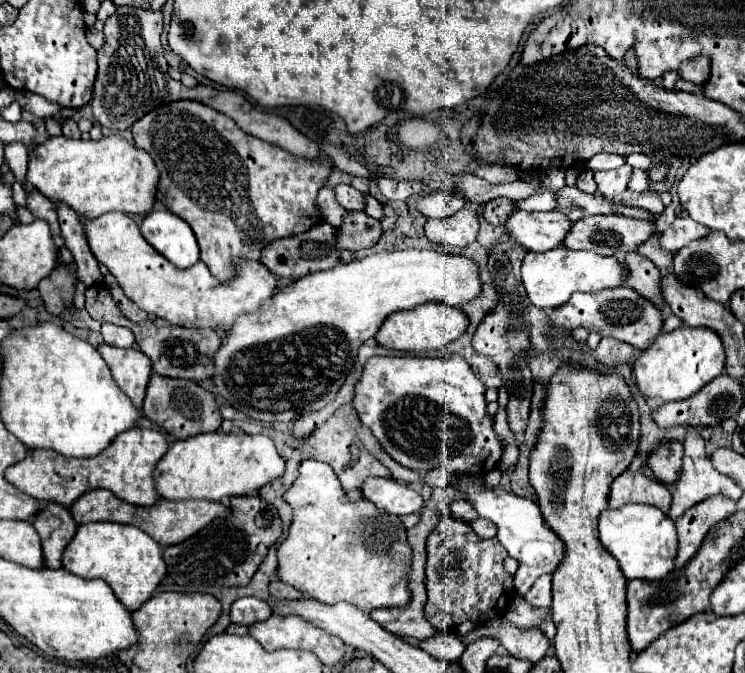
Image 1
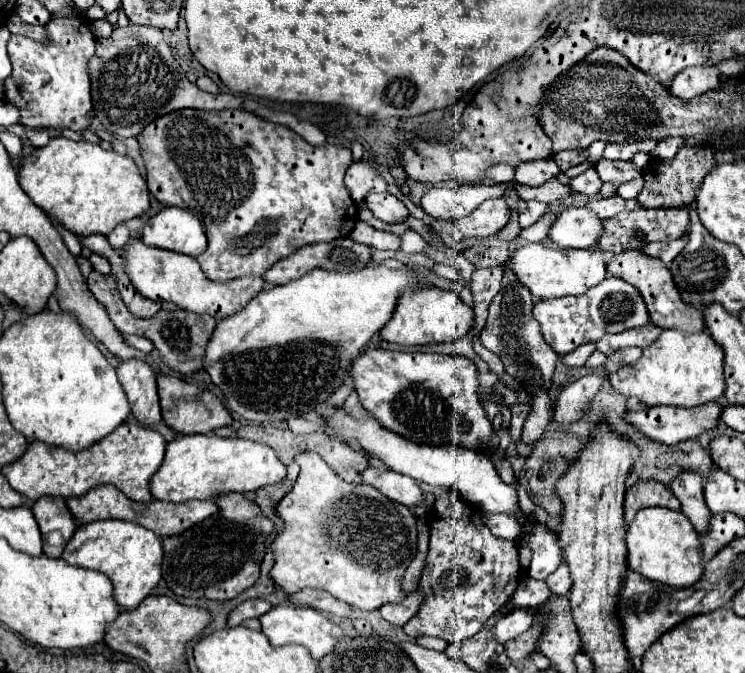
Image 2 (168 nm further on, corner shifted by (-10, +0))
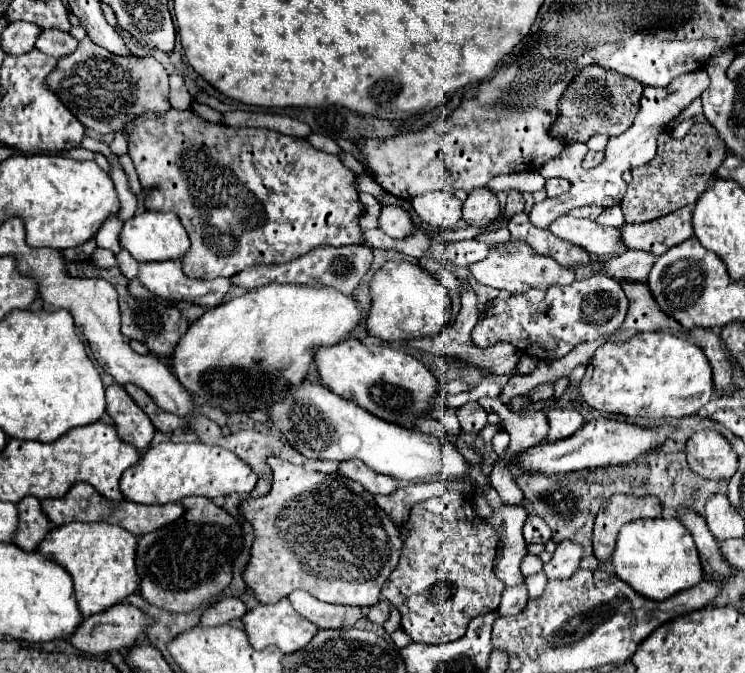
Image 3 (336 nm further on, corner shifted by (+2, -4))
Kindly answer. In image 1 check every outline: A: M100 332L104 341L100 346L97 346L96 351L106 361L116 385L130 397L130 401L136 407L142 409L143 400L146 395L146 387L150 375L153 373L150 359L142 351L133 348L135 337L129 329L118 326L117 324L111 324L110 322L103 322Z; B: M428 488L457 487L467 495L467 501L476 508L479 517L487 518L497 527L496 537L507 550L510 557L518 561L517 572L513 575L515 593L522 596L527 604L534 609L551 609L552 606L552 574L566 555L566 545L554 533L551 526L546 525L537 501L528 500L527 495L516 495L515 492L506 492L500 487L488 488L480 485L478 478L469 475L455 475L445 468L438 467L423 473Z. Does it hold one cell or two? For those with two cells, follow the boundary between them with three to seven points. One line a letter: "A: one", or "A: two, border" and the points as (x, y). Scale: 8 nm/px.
A: two, border (103, 343), (118, 345), (132, 348)
B: two, border (551, 575), (548, 573), (543, 574), (527, 590), (523, 597)

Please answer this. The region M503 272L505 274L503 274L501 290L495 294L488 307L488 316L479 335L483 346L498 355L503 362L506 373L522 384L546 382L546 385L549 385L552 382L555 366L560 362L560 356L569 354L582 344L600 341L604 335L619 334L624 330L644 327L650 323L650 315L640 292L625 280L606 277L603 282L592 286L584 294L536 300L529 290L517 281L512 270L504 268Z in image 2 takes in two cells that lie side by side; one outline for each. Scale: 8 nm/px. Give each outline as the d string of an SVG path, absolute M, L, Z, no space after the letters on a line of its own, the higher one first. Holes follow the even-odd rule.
M504 268L501 290L488 307L488 316L479 332L480 340L492 353L498 355L504 364L506 373L520 383L546 382L551 384L555 366L560 362L559 354L548 346L542 337L540 324L533 318L532 309L536 298L525 286L517 281L512 270Z
M616 277L604 278L584 294L536 300L532 313L540 324L544 341L559 356L569 354L582 344L600 341L604 335L619 334L650 323L640 292L629 282Z

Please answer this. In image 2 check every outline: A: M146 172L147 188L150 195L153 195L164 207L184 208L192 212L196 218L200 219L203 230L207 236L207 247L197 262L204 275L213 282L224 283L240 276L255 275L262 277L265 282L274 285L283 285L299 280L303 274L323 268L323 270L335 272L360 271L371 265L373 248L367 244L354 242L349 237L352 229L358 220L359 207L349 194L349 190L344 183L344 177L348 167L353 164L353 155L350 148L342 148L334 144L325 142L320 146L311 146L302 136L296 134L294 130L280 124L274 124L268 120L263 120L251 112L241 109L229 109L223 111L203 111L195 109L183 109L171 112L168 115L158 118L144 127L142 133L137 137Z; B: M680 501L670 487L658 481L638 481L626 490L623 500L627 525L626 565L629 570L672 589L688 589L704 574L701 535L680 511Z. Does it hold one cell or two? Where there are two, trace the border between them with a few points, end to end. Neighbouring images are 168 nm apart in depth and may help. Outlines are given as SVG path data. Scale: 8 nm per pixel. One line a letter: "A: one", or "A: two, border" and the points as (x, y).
A: two, border (348, 237), (299, 247), (293, 253), (276, 261), (261, 276)
B: two, border (679, 511), (661, 506), (644, 507), (634, 515), (627, 525)

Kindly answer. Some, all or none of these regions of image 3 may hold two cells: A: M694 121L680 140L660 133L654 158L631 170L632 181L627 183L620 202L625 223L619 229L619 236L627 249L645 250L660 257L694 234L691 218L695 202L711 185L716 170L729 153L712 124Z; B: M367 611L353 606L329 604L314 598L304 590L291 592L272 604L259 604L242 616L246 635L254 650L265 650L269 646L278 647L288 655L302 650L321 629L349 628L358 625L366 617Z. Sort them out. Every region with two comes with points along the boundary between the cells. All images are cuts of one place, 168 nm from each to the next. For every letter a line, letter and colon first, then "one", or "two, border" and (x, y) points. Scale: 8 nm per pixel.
A: two, border (692, 207), (690, 205), (682, 206), (648, 221), (625, 223)
B: two, border (287, 596), (288, 601), (302, 616), (321, 628)

